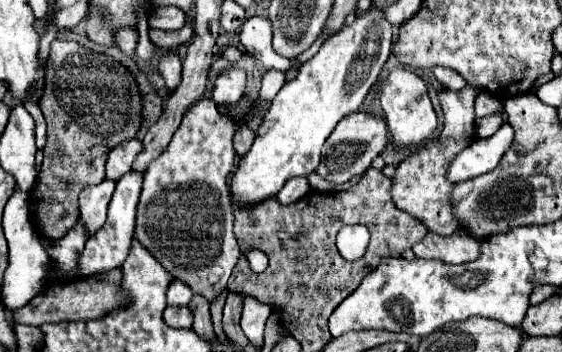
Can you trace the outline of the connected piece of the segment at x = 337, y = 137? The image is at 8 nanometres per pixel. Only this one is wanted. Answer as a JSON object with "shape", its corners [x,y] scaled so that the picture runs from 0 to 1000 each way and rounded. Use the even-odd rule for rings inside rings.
{"shape":[[[626,321],[619,332],[612,332],[598,366],[587,378],[587,389],[577,406],[577,446],[573,463],[566,469],[562,491],[594,520],[594,526],[609,526],[616,514],[623,514],[633,497],[644,497],[662,452],[669,452],[676,440],[676,429],[687,418],[690,406],[690,372],[687,372],[687,349],[683,338],[669,332],[669,327],[651,327],[651,321]]]}

